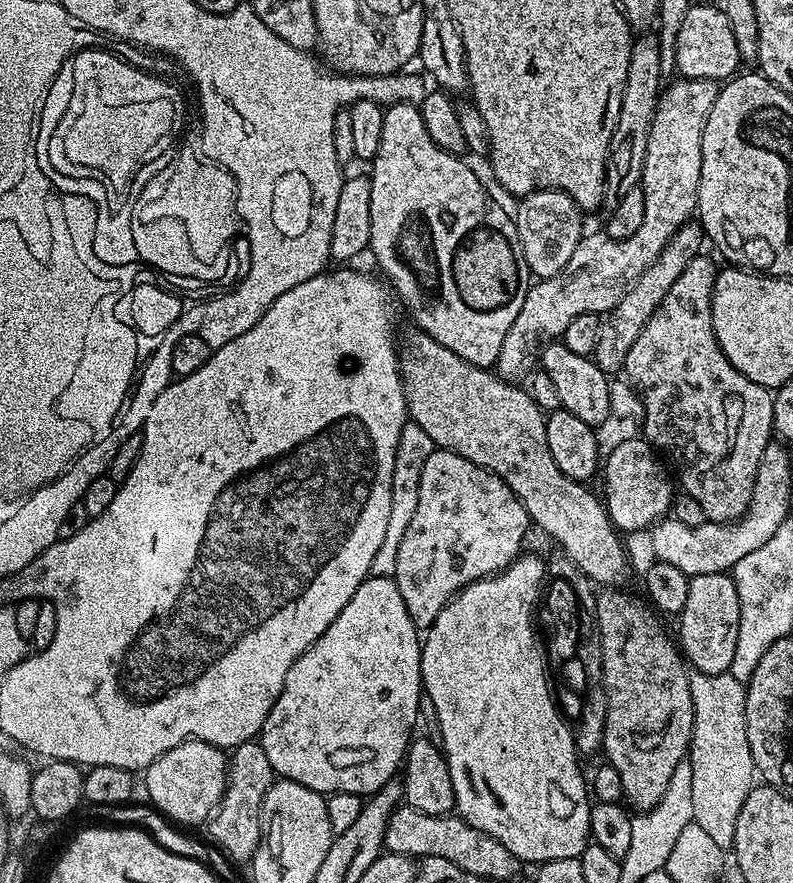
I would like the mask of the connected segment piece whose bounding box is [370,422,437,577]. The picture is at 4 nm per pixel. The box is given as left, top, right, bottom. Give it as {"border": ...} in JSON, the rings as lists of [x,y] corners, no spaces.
{"border":[[[406,422],[402,432],[398,434],[398,446],[394,454],[394,474],[390,478],[390,522],[386,526],[386,534],[382,537],[382,546],[378,546],[378,554],[374,554],[374,562],[370,562],[370,573],[374,576],[395,577],[398,566],[398,546],[402,546],[402,534],[406,534],[406,526],[410,526],[410,518],[414,518],[414,509],[418,506],[418,486],[422,486],[422,469],[426,467],[426,458],[437,451],[436,443],[422,430],[422,426]]]}

